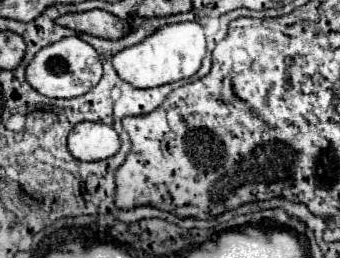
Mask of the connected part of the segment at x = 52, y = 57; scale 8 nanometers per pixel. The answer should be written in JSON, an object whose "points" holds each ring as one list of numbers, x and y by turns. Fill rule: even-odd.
{"points":[[63,38,39,50,27,66,27,82,43,96,75,98,89,92,103,76,103,66,97,50,81,38]]}

